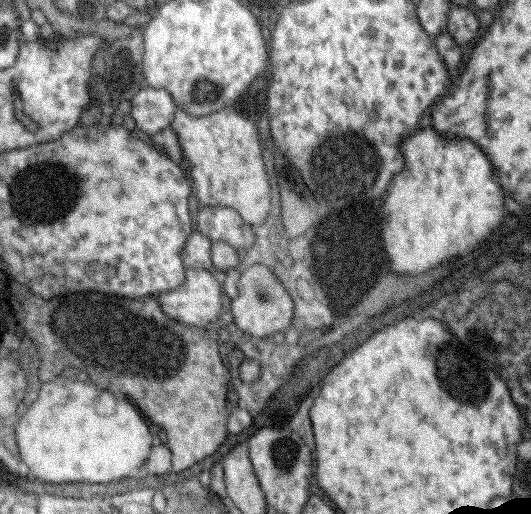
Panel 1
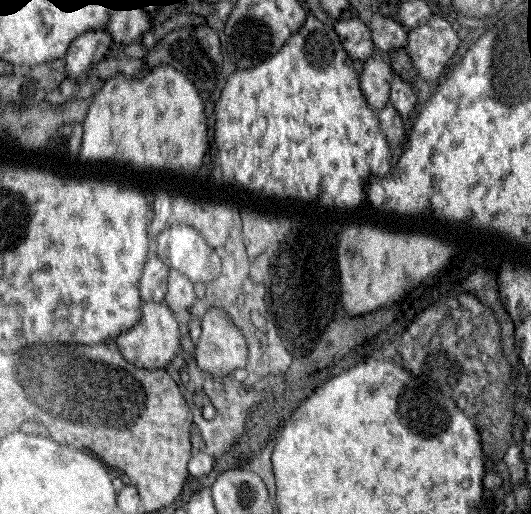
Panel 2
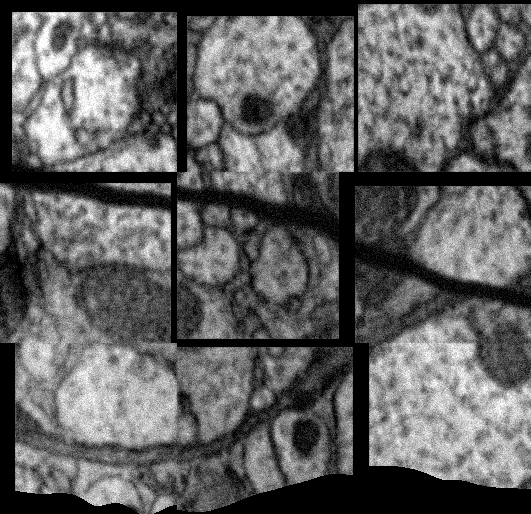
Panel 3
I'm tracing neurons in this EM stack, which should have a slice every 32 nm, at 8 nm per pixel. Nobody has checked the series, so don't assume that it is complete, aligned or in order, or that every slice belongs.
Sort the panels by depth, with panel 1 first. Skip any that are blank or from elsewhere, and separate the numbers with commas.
1, 3, 2

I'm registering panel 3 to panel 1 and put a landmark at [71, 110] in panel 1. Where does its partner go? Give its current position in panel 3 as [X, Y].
[122, 118]

